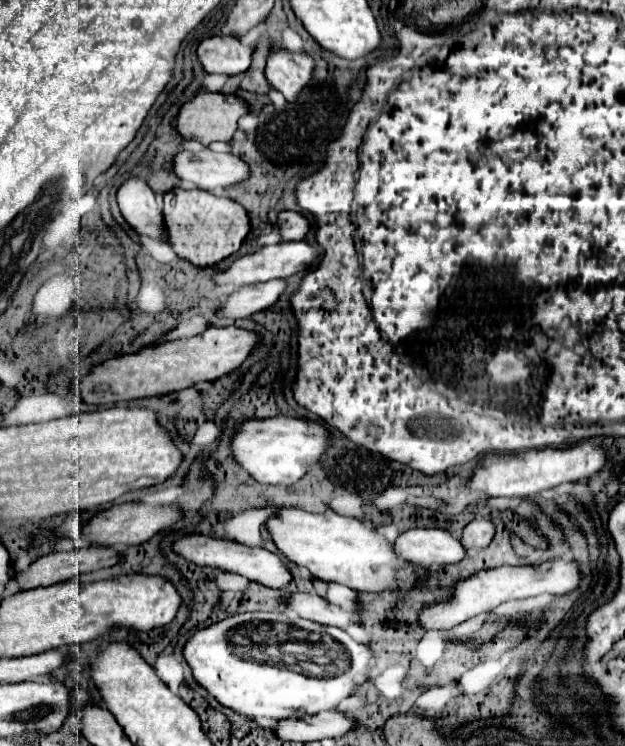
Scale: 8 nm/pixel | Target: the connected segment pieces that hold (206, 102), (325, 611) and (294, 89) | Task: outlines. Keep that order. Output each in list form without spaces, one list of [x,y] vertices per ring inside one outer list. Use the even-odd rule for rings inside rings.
[[[199,92],[193,100],[183,104],[177,116],[177,130],[185,140],[197,140],[205,146],[209,146],[211,142],[229,142],[237,132],[237,122],[243,114],[249,114],[249,106],[239,96]]]
[[[293,594],[289,608],[295,610],[299,616],[321,622],[321,624],[333,624],[339,628],[345,628],[349,624],[359,624],[357,612],[345,612],[335,604],[329,604],[325,598],[317,594]]]
[[[275,48],[267,60],[265,76],[271,88],[279,90],[287,102],[297,102],[297,96],[313,78],[313,68],[309,54],[291,54],[285,48]]]

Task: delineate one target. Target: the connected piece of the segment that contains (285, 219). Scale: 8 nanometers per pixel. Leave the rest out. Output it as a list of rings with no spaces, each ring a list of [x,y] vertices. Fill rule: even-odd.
[[[293,210],[281,212],[277,216],[277,224],[281,226],[283,240],[305,240],[307,232],[311,230],[311,222],[303,214]]]

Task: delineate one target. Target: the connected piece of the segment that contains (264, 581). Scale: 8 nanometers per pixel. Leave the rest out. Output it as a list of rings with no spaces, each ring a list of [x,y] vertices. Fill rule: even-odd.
[[[185,536],[179,538],[175,542],[175,550],[201,566],[213,566],[213,568],[221,568],[227,572],[235,572],[241,574],[261,586],[267,588],[275,588],[275,590],[283,590],[287,586],[291,586],[293,582],[293,574],[287,568],[287,564],[283,562],[283,558],[279,558],[277,554],[265,550],[265,548],[249,548],[245,544],[237,544],[237,542],[229,542],[229,540],[217,540],[217,538],[205,538],[205,536]]]

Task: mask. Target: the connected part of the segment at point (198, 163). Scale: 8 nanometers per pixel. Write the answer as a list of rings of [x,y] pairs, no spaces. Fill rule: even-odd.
[[[179,152],[173,160],[175,174],[201,190],[213,192],[215,188],[229,188],[249,178],[249,164],[239,156],[225,152]]]

